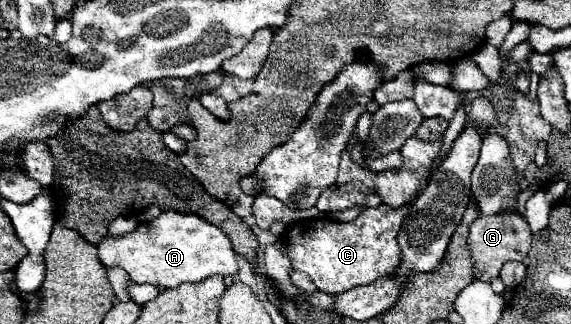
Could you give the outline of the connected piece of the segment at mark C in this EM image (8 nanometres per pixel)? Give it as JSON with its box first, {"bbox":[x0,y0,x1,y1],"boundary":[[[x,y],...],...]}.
{"bbox":[281,204,409,296],"boundary":[[[385,204],[365,208],[353,222],[337,222],[331,218],[315,218],[295,222],[281,238],[295,270],[311,276],[317,290],[337,296],[355,286],[373,284],[377,278],[391,276],[401,260],[397,246],[397,232],[403,218],[409,214],[409,206],[393,210]]]}

